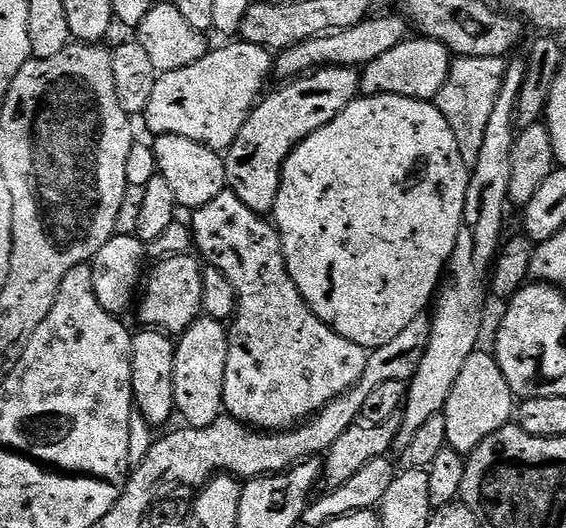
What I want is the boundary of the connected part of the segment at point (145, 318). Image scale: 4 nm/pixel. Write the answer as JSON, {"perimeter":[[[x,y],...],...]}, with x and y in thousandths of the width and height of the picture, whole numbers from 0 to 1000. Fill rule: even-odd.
{"perimeter":[[[336,479],[286,491],[274,513],[256,527],[256,547],[242,572],[246,602],[254,619],[314,636],[343,614],[359,595],[359,515],[353,491]],[[260,549],[260,551],[258,551]],[[253,564],[253,566],[251,566]]]}

